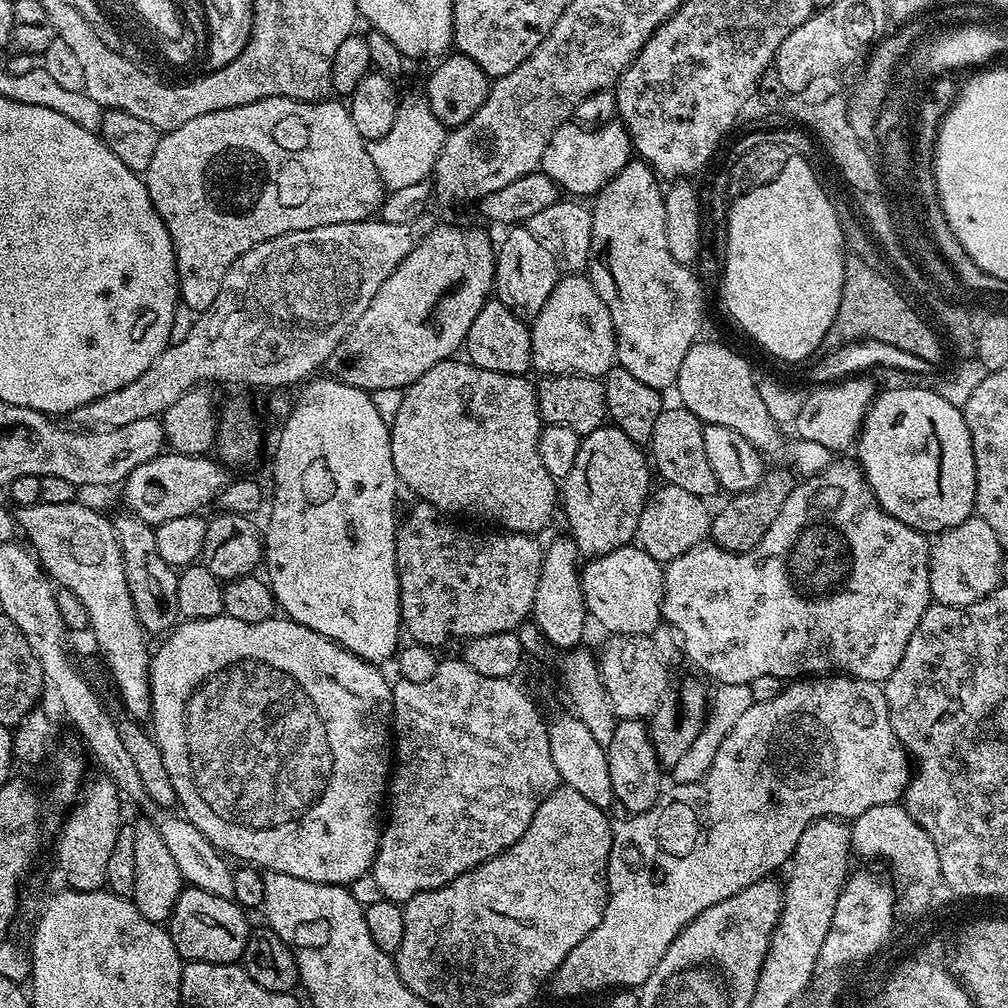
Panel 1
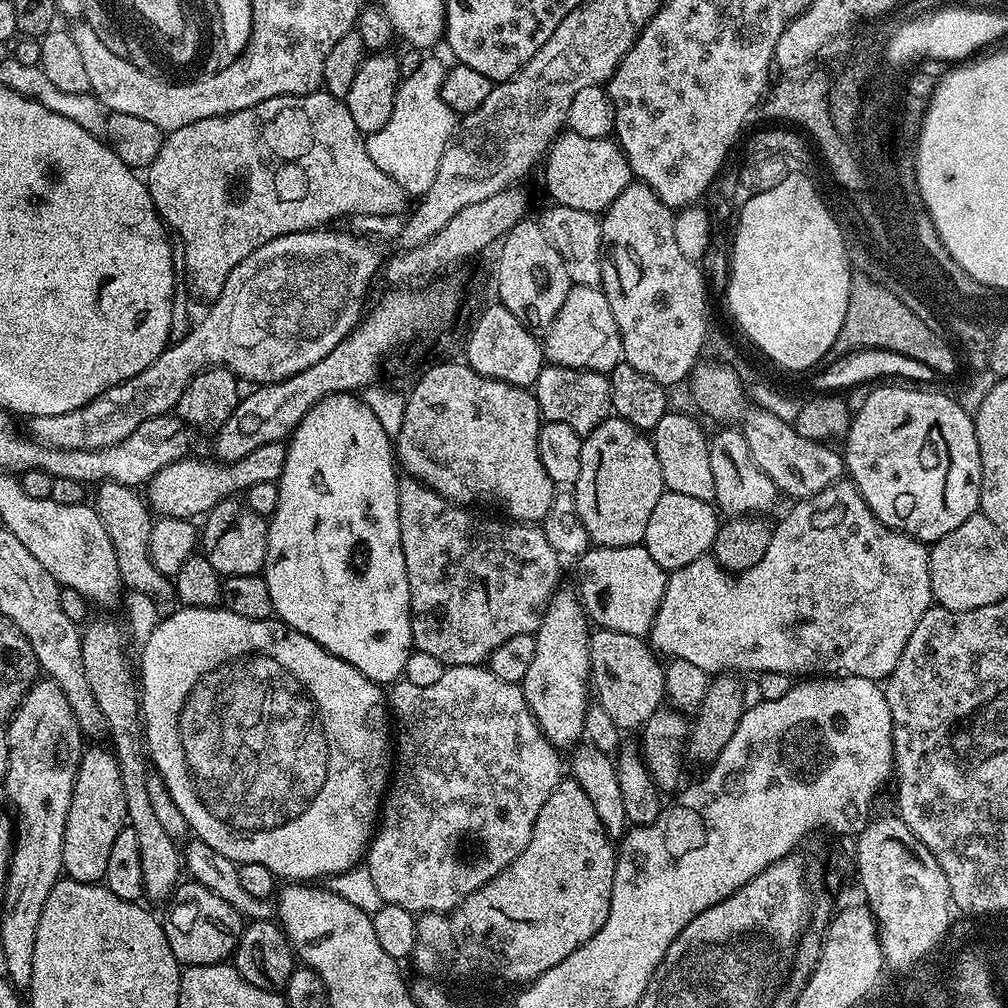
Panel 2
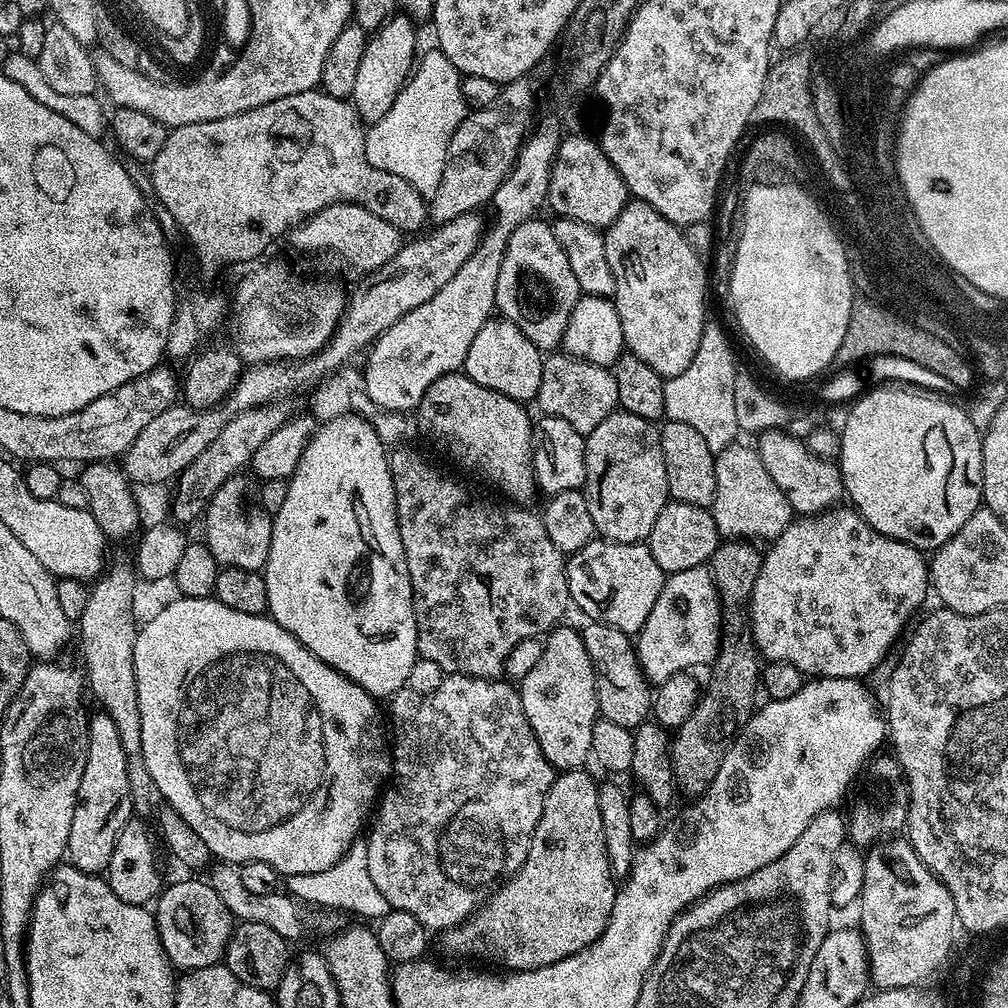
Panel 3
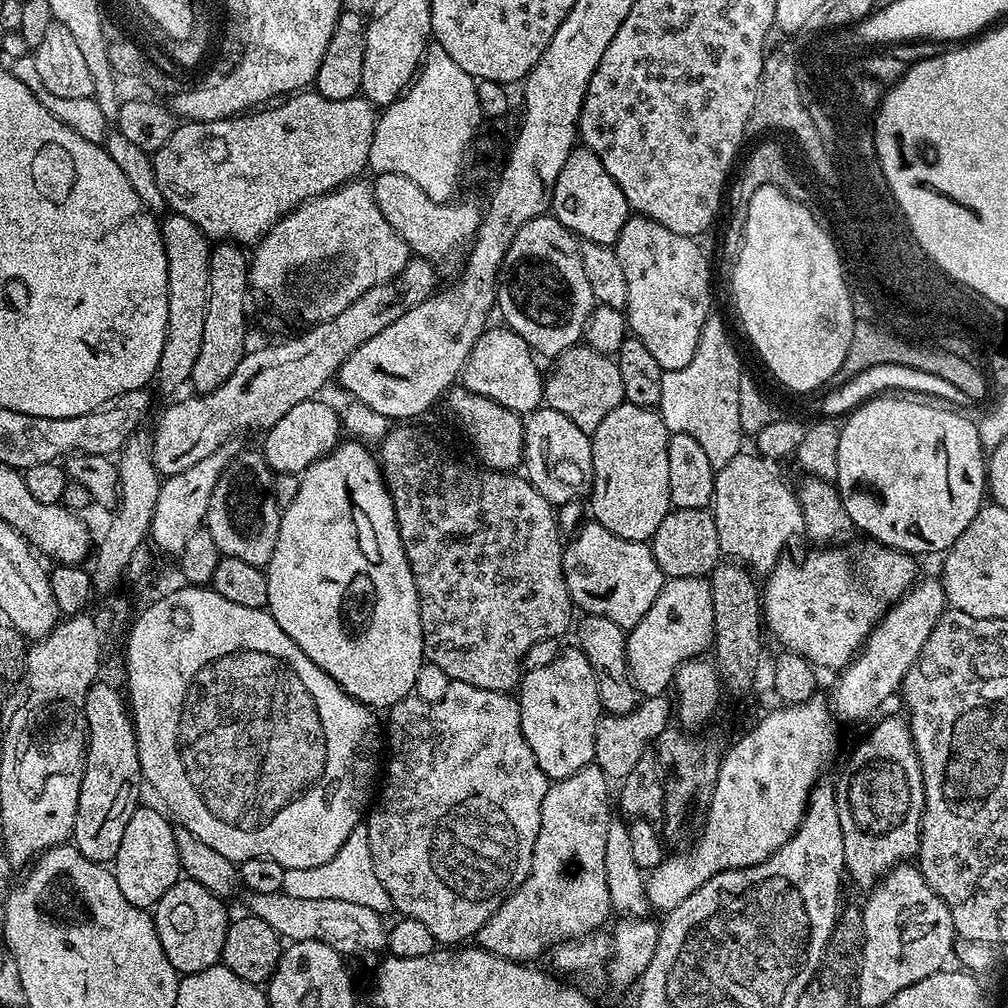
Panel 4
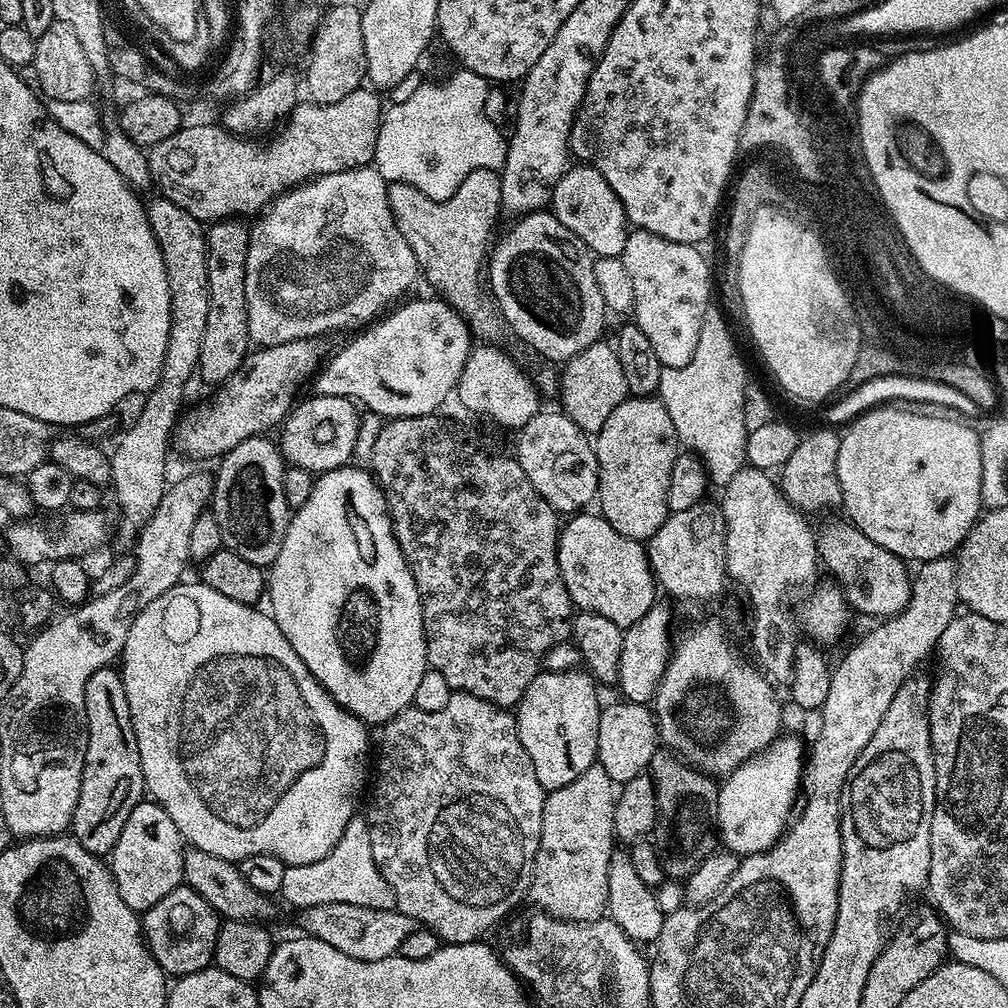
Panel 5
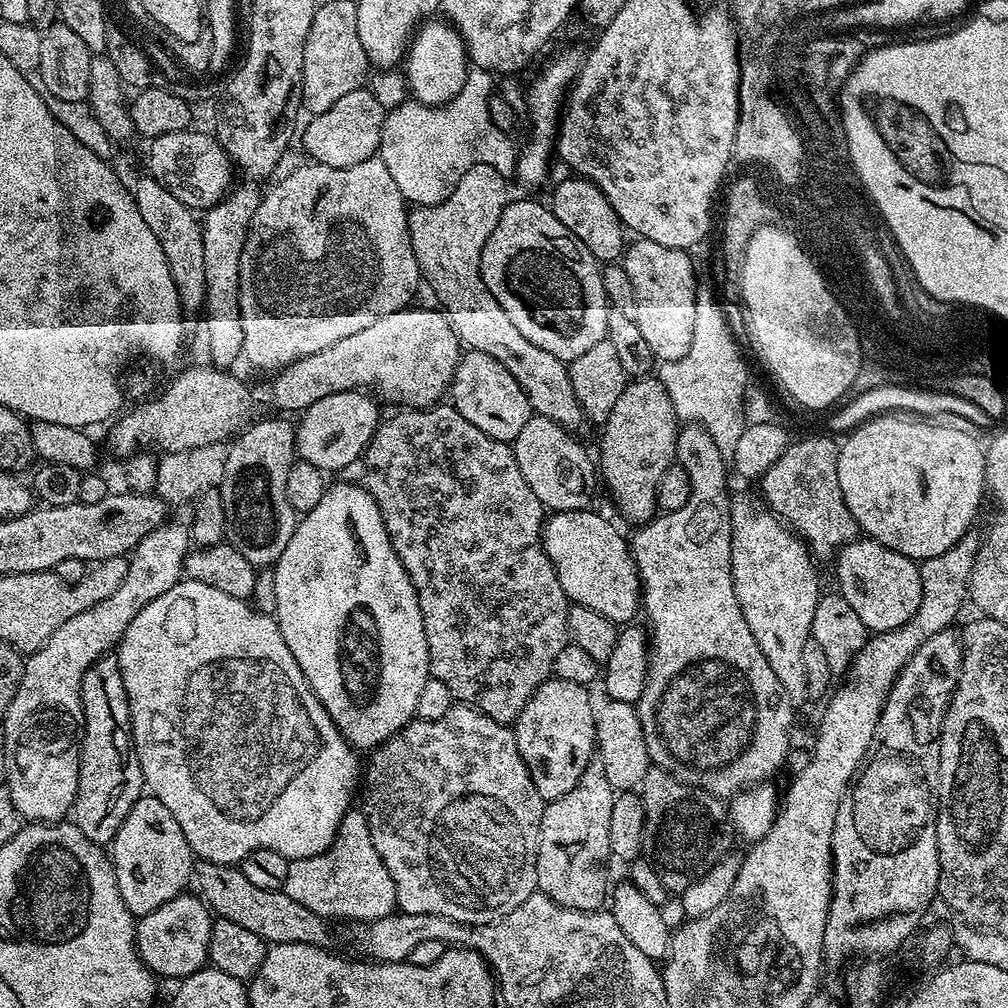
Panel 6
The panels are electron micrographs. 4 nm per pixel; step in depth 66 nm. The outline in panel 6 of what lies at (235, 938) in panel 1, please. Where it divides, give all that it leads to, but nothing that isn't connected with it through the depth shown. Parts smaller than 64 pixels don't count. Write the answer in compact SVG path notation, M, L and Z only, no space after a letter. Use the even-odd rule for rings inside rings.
M181 894L162 902L158 910L136 920L136 948L153 976L169 976L173 982L184 980L209 963L210 930L214 916L207 904L195 894Z

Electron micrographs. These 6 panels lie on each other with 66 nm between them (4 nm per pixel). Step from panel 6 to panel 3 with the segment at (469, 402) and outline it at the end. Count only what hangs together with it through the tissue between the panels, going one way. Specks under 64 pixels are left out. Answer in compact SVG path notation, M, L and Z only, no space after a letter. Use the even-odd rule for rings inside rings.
M493 318L484 323L474 342L470 342L462 371L465 376L478 382L478 386L486 386L486 390L498 390L498 394L506 394L515 400L532 402L542 382L543 365L541 349L536 348L534 342L530 342L530 338L526 338L526 334L514 326L514 322Z

